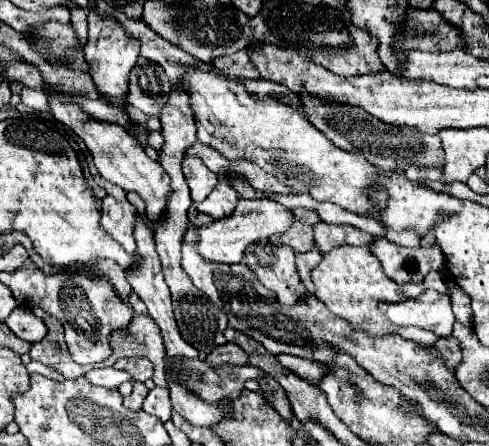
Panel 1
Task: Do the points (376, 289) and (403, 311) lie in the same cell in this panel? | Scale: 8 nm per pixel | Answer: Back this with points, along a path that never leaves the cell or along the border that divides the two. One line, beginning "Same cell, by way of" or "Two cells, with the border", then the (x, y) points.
Two cells, with the border (396, 327), (384, 318), (384, 315), (378, 308), (378, 304), (381, 301), (399, 302), (403, 300), (403, 297)

